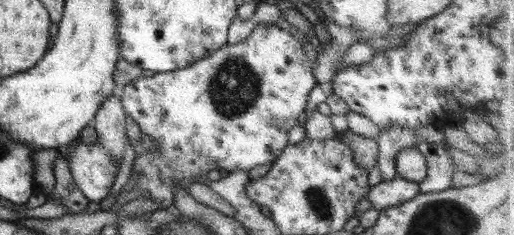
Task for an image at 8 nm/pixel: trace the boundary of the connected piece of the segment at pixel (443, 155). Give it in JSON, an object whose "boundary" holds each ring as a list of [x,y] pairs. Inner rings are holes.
{"boundary":[[[420,141],[416,149],[424,154],[427,162],[427,177],[419,182],[420,193],[435,193],[452,188],[452,179],[457,168],[445,142]]]}

